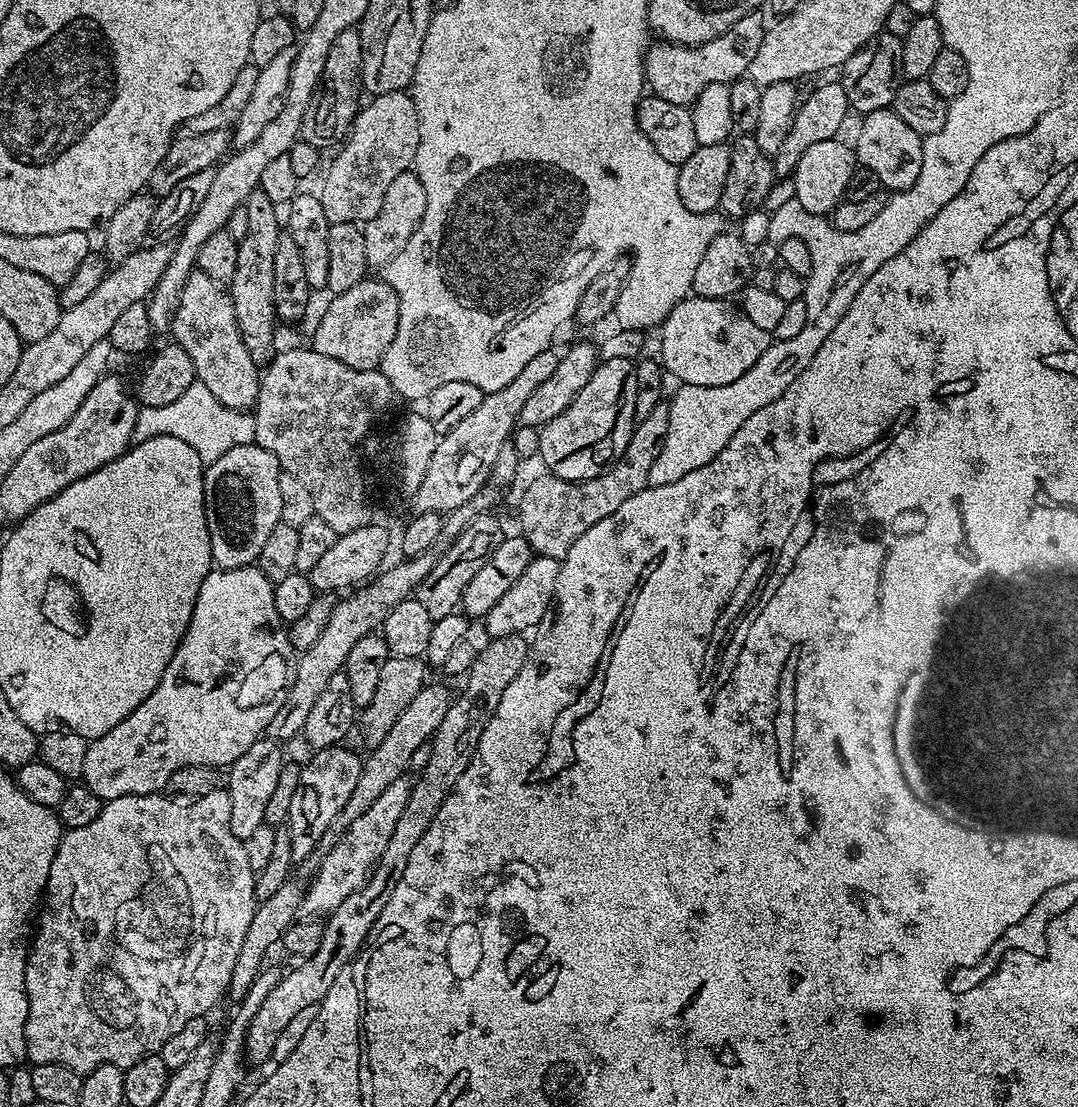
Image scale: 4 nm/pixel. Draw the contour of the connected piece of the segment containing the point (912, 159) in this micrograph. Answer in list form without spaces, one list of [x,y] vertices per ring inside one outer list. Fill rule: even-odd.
[[[891,107],[879,108],[867,113],[862,122],[862,134],[859,135],[858,144],[855,146],[856,163],[861,168],[878,174],[881,185],[889,193],[904,192],[914,182],[918,182],[918,174],[922,174],[922,137],[898,114],[893,112]]]

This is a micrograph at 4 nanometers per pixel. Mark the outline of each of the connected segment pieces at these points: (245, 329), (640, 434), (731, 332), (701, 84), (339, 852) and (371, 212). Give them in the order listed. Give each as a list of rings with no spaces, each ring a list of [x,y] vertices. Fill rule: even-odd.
[[[260,187],[252,191],[250,198],[246,198],[243,208],[248,216],[248,229],[239,240],[238,267],[234,269],[230,291],[242,342],[246,342],[246,350],[250,350],[250,358],[254,358],[257,366],[264,366],[278,351],[278,317],[274,310],[274,250],[282,231],[282,212],[277,204],[270,202]]]
[[[660,403],[654,406],[654,411],[646,418],[638,421],[635,428],[632,429],[632,437],[626,446],[626,450],[614,463],[605,468],[601,476],[596,476],[593,480],[563,480],[551,474],[543,474],[537,480],[532,480],[528,484],[528,489],[524,492],[524,497],[520,500],[520,528],[519,531],[530,542],[533,553],[537,556],[563,560],[566,554],[570,554],[570,546],[590,530],[602,518],[610,518],[626,498],[634,498],[643,488],[649,487],[650,469],[654,467],[654,461],[658,454],[662,454],[662,446],[666,442],[666,434],[670,430],[670,410],[667,403]]]
[[[690,294],[670,314],[660,325],[658,335],[660,335],[660,353],[658,359],[669,377],[677,376],[680,384],[690,386],[727,386],[737,378],[742,378],[758,358],[772,345],[773,337],[766,330],[759,329],[750,322],[740,306],[730,304],[727,299],[715,300]]]
[[[754,11],[738,18],[726,34],[705,44],[649,43],[644,54],[644,78],[651,95],[666,98],[666,102],[690,106],[706,86],[729,85],[741,79],[762,45],[766,21],[760,15],[759,11]]]
[[[407,779],[396,780],[364,814],[354,818],[350,826],[340,835],[340,841],[317,863],[316,871],[311,877],[304,894],[303,911],[308,914],[327,914],[333,912],[350,894],[354,894],[368,881],[372,869],[376,867],[376,859],[386,850],[386,842],[390,842],[390,834],[394,834],[394,825],[402,810],[406,810],[406,802],[410,798],[411,783]],[[312,883],[312,884],[311,884]],[[308,911],[308,912],[306,912]]]
[[[407,91],[391,92],[381,96],[372,96],[361,107],[352,120],[352,126],[348,130],[339,145],[336,157],[324,176],[324,181],[318,187],[318,195],[322,202],[322,211],[326,213],[329,224],[338,222],[350,222],[363,225],[370,218],[382,210],[382,198],[386,198],[386,189],[398,174],[409,171],[415,165],[418,154],[418,142],[420,141],[420,123],[418,122],[418,110],[414,106],[411,95]]]

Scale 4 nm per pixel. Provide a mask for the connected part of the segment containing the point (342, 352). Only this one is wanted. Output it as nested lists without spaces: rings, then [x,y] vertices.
[[[365,278],[358,282],[358,286],[350,286],[350,290],[332,296],[316,324],[316,333],[310,340],[311,347],[318,354],[341,360],[354,370],[376,368],[386,354],[390,342],[394,342],[394,334],[398,330],[400,303],[394,290],[382,278],[372,279]]]

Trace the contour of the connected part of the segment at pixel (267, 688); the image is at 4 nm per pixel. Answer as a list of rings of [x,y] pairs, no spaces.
[[[255,566],[221,568],[209,572],[208,577],[204,579],[198,590],[198,598],[194,602],[194,614],[190,618],[190,626],[186,630],[178,650],[174,650],[174,658],[170,658],[170,666],[166,666],[166,674],[162,674],[158,686],[154,686],[154,690],[150,694],[150,698],[146,698],[146,702],[142,702],[126,718],[122,718],[122,722],[118,722],[118,726],[114,726],[114,730],[102,734],[102,738],[93,740],[88,745],[86,770],[82,782],[90,790],[94,790],[94,794],[98,794],[100,800],[107,802],[123,796],[150,796],[159,793],[161,790],[167,789],[170,774],[174,774],[174,770],[182,770],[182,766],[201,764],[219,769],[231,766],[235,760],[242,758],[242,754],[246,754],[246,750],[250,750],[250,746],[254,746],[256,740],[261,739],[267,733],[270,718],[274,718],[274,714],[278,714],[278,709],[281,708],[282,702],[294,682],[298,659],[298,654],[293,650],[288,637],[287,627],[284,621],[278,618],[278,610],[274,610],[272,586],[271,582],[261,574],[260,569]]]

